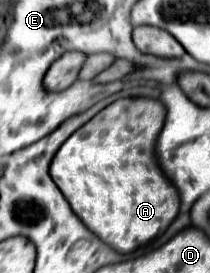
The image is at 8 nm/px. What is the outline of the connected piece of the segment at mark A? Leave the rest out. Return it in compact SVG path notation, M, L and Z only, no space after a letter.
M122 98L106 106L98 112L90 122L78 128L56 152L50 164L50 176L54 184L60 188L64 198L68 200L74 214L92 230L102 242L112 246L122 254L130 254L136 248L148 244L152 238L166 232L172 220L178 216L180 198L176 188L164 180L160 168L156 168L156 160L152 156L152 148L156 136L160 132L160 124L164 124L164 106L152 98Z

